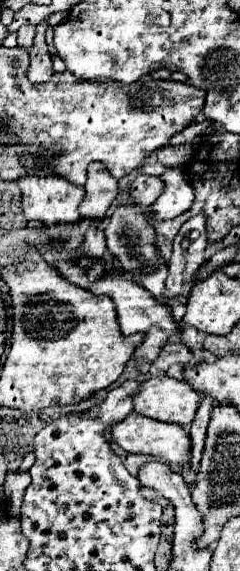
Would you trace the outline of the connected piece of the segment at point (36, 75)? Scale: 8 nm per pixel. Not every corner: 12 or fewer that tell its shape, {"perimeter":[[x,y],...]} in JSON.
{"perimeter":[[49,17],[36,26],[27,77],[45,83],[53,73],[45,42]]}

